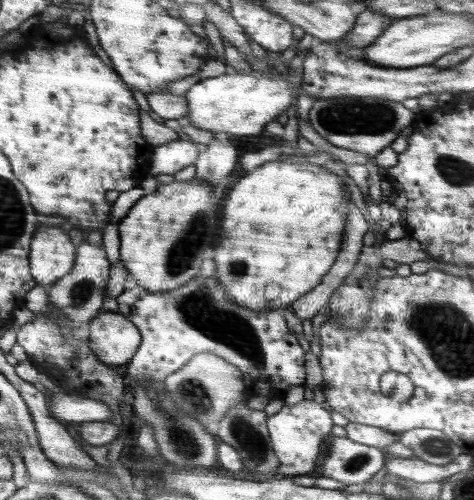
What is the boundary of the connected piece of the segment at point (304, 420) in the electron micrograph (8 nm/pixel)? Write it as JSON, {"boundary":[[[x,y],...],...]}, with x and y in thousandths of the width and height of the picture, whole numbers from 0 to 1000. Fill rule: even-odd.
{"boundary":[[[648,792],[637,802],[616,812],[601,810],[589,824],[563,836],[563,860],[572,864],[574,896],[591,930],[582,944],[595,952],[624,952],[624,948],[652,950],[671,940],[679,908],[684,908],[684,884],[696,880],[700,864],[700,840],[696,824],[679,816],[679,808]]]}

